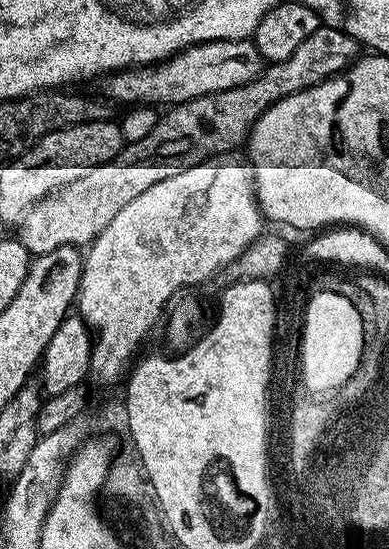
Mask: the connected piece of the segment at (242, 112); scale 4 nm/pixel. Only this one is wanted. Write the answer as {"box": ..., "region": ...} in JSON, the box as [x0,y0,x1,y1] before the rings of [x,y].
{"box":[19,24,359,255],"region":[[[322,24],[321,28],[299,45],[291,59],[272,62],[261,74],[243,87],[208,93],[172,106],[169,113],[158,120],[149,135],[133,144],[126,144],[113,160],[95,165],[85,176],[75,179],[62,189],[39,199],[27,211],[19,226],[19,239],[30,255],[55,251],[55,247],[75,245],[88,247],[93,240],[147,187],[155,187],[171,175],[179,175],[187,167],[202,165],[222,155],[229,155],[236,145],[246,144],[253,125],[264,113],[284,97],[345,72],[358,60],[359,42],[351,34]]]}

